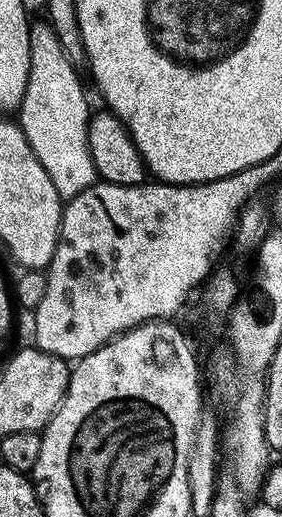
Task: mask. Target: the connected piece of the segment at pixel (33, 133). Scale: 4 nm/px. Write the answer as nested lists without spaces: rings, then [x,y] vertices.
[[[35,20],[32,23],[30,49],[31,71],[27,81],[27,91],[18,108],[18,122],[24,130],[28,143],[34,149],[39,163],[46,170],[50,181],[54,183],[55,191],[59,193],[61,200],[67,201],[94,184],[98,177],[88,145],[88,120],[90,118],[88,101],[78,77],[79,72],[67,57],[49,20]]]

